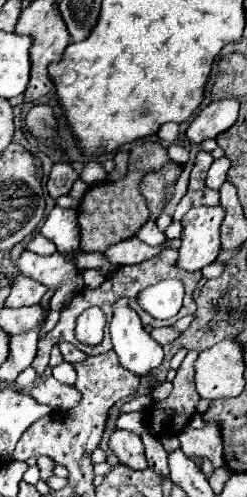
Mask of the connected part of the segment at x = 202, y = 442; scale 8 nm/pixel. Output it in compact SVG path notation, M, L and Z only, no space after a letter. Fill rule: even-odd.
M208 423L204 429L192 429L186 427L182 433L178 433L180 439L180 449L188 457L206 457L210 461L216 461L216 467L224 465L222 457L222 437L220 431ZM216 431L216 435L214 435Z

